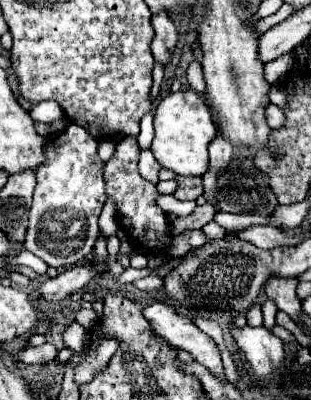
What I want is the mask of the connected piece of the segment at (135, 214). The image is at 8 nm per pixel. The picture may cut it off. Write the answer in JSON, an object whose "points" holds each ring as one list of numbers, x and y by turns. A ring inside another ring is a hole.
{"points":[[125,136,125,140,117,142,115,154,105,164,105,184,107,184,107,196,111,196,117,204,117,212,121,216,123,228,129,232,131,246,143,248,143,252,153,252,155,248,165,248,171,242,171,226,167,222,165,212,155,204,157,188,155,184,141,178,137,172,137,160,139,160,139,146,137,138]]}

